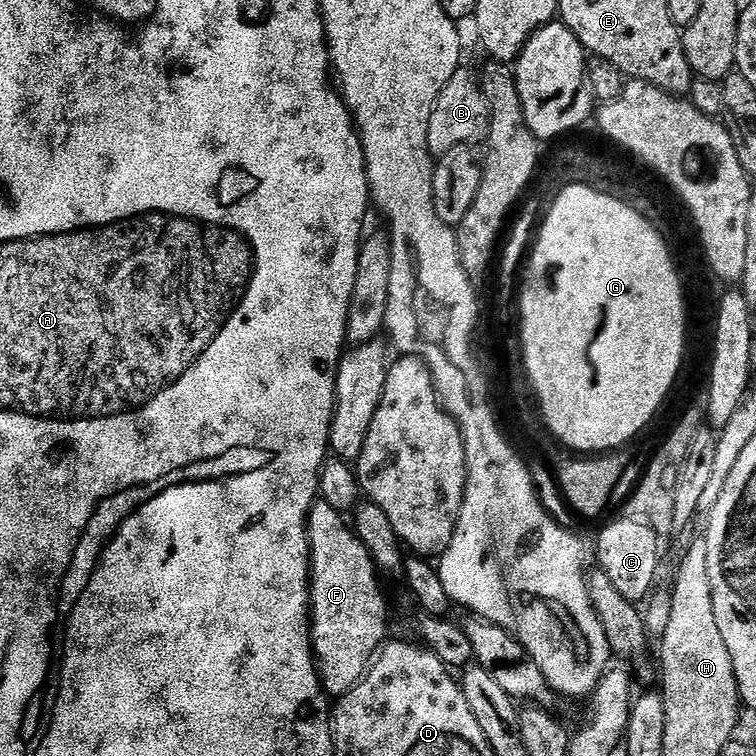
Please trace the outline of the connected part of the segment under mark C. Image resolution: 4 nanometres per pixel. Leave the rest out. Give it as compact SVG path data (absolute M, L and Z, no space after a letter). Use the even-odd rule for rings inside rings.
M623 518L608 524L600 532L600 537L594 544L594 554L600 558L599 571L610 577L614 587L622 598L633 602L640 602L653 591L652 583L656 580L656 571L660 568L661 537L649 524L643 524L635 518ZM645 595L645 596L644 596ZM644 596L644 597L643 597Z

